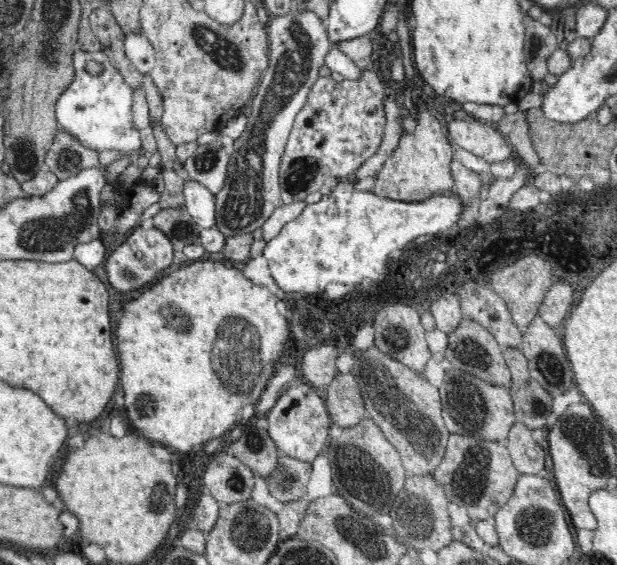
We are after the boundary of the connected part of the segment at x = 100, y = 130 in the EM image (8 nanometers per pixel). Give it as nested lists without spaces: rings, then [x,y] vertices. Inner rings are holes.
[[[102,51],[73,52],[73,79],[64,89],[58,100],[55,114],[59,128],[76,137],[86,149],[118,150],[123,154],[142,151],[138,128],[130,123],[132,109],[132,87],[124,80],[119,71],[112,66]],[[98,62],[102,71],[98,75],[88,72],[88,64]]]

